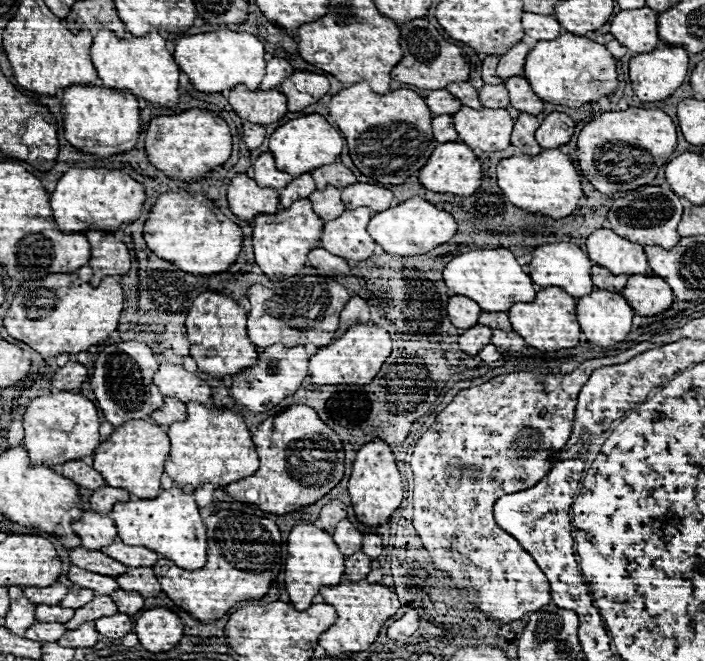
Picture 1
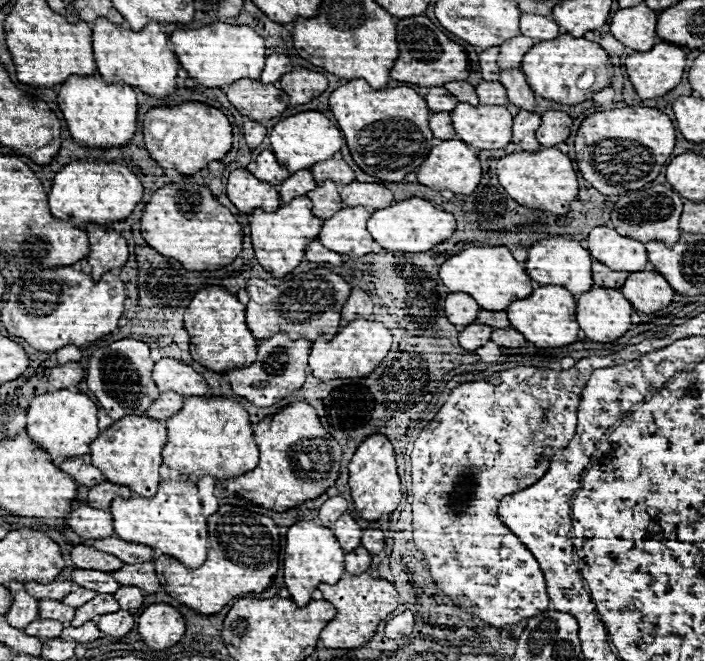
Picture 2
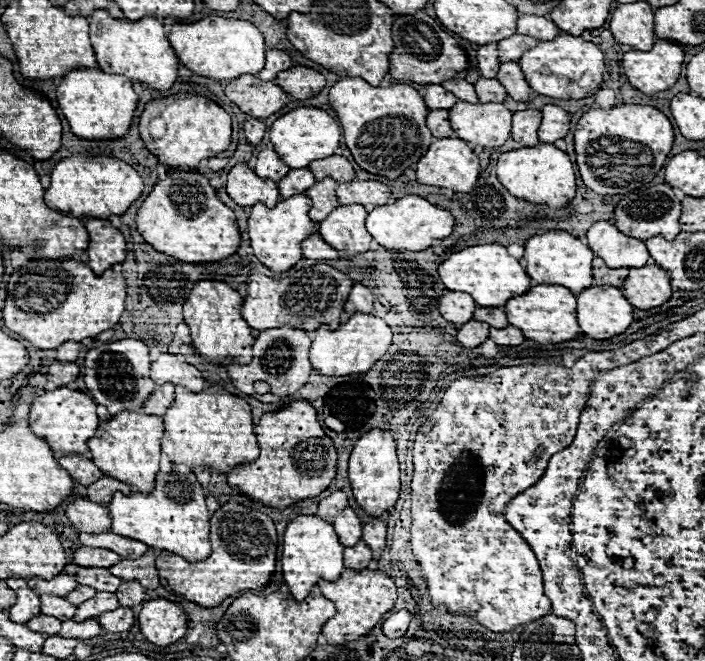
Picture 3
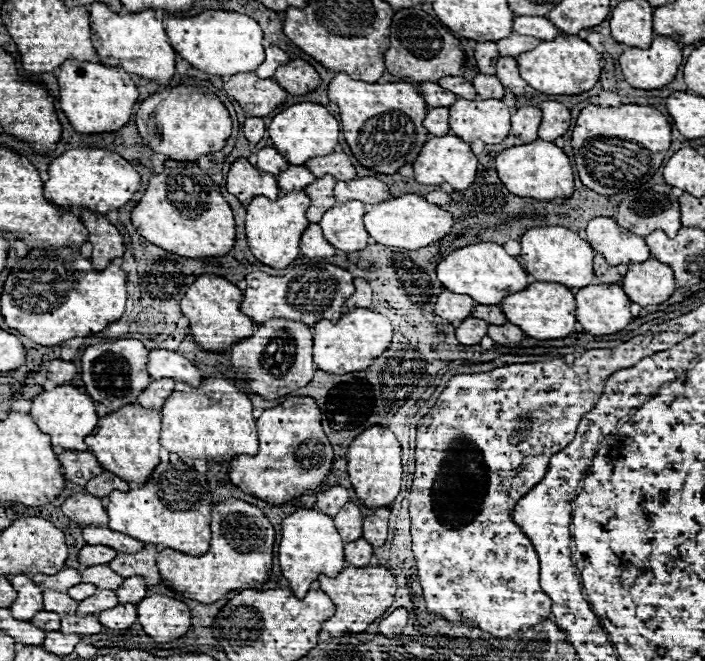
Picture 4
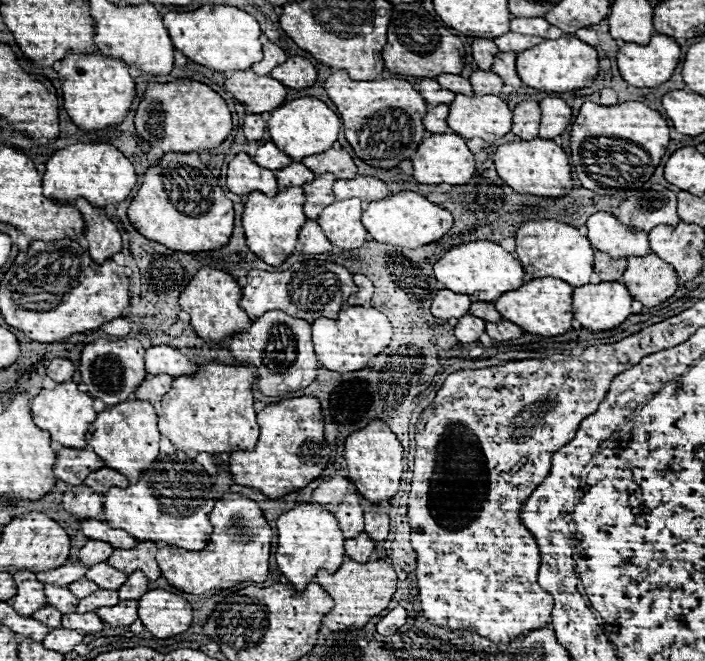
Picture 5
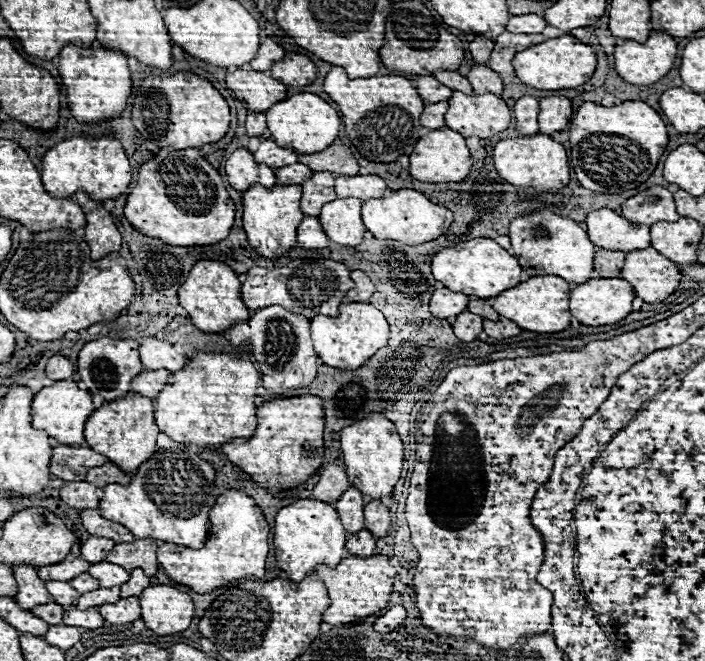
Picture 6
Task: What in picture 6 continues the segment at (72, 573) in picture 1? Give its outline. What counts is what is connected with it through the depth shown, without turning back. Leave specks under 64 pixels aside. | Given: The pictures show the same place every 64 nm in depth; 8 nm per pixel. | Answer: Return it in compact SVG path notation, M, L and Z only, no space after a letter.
M98 562L98 564L92 564L88 568L90 576L96 576L100 580L100 586L102 588L112 588L112 586L122 586L128 578L130 578L130 572L124 570L122 566L118 564L110 564L110 562Z

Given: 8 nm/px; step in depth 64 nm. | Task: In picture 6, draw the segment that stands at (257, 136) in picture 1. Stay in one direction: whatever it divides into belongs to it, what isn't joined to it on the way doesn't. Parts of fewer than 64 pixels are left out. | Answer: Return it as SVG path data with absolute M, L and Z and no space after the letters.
M250 112L246 118L246 132L250 136L262 136L266 132L266 116L262 112Z

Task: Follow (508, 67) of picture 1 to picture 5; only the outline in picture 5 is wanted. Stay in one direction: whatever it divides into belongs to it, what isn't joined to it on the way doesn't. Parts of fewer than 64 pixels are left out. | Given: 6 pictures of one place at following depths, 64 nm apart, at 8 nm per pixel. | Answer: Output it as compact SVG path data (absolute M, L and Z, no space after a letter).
M508 32L508 34L504 34L504 36L498 36L496 40L494 40L494 44L498 46L498 50L500 52L508 52L508 50L512 50L512 52L524 52L526 48L532 48L532 46L536 46L536 44L540 44L544 38L540 38L540 36L524 36L524 34L516 34L516 32Z

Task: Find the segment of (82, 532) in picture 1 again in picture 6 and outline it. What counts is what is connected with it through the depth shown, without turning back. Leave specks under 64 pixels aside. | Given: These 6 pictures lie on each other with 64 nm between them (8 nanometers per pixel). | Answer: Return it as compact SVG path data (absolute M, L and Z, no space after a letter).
M68 482L62 490L60 490L60 498L76 508L76 510L84 510L84 508L98 508L100 496L98 496L98 488L90 482Z

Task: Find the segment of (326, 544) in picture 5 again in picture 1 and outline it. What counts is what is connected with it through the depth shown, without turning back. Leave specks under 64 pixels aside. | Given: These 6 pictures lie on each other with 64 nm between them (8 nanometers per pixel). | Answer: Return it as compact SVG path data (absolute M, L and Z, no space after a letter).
M298 524L290 530L288 536L288 558L284 566L286 574L286 590L290 594L290 602L294 608L304 610L312 604L312 598L318 594L320 586L334 586L340 584L344 576L344 554L338 550L338 546L332 540L332 534L328 534L322 528L316 528L314 524Z

